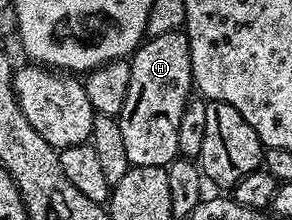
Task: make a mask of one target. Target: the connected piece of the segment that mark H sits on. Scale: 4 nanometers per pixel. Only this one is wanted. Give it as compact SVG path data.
M172 32L144 41L130 59L127 95L117 115L131 166L168 167L179 154L178 125L193 94L191 44L186 33Z

